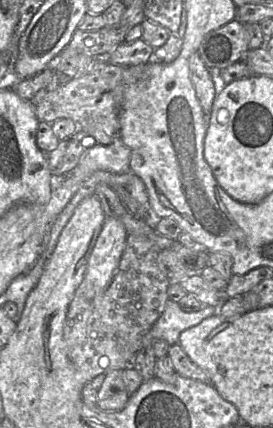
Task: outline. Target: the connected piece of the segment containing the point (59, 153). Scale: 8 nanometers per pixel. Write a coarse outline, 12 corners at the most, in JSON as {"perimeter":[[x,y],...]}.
{"perimeter":[[79,129],[47,154],[52,175],[73,170],[92,145]]}

